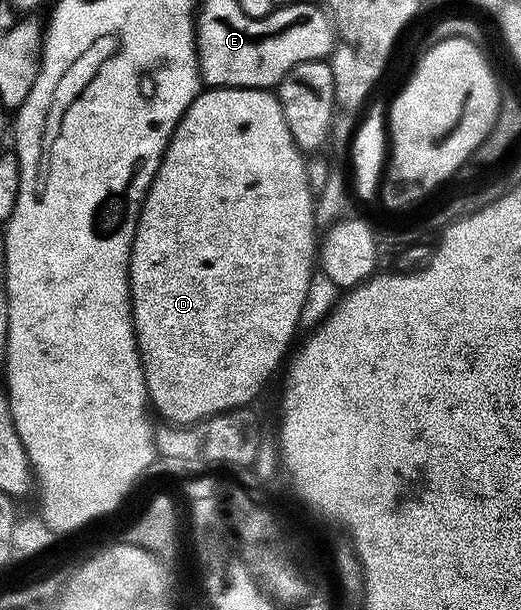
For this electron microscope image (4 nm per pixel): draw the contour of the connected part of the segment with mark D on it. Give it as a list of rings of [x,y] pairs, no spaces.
[[[211,88],[203,91],[184,114],[168,146],[164,162],[152,182],[150,193],[142,203],[130,259],[130,300],[134,304],[134,332],[138,335],[146,390],[150,393],[153,411],[157,415],[159,412],[165,423],[189,426],[211,420],[213,416],[245,409],[277,374],[282,359],[284,364],[291,355],[295,347],[294,335],[298,332],[298,323],[301,322],[302,315],[306,312],[306,303],[310,300],[310,283],[314,280],[314,270],[316,274],[316,253],[320,248],[320,232],[318,234],[314,229],[316,194],[308,182],[307,163],[307,157],[292,138],[292,130],[288,130],[288,118],[284,118],[282,103],[273,91]]]

